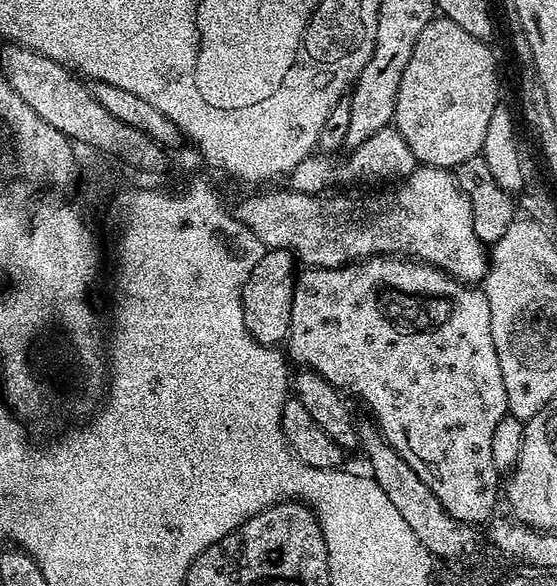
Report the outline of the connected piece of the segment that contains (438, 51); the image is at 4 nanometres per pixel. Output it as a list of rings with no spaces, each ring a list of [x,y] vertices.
[[[442,16],[432,18],[425,32],[417,36],[417,44],[413,44],[413,56],[409,56],[405,76],[401,76],[393,123],[405,144],[412,149],[416,163],[454,168],[465,160],[480,157],[485,144],[485,128],[489,128],[489,116],[493,116],[493,108],[501,102],[499,78],[495,75],[495,54],[487,45],[484,39],[469,36],[465,28]]]

